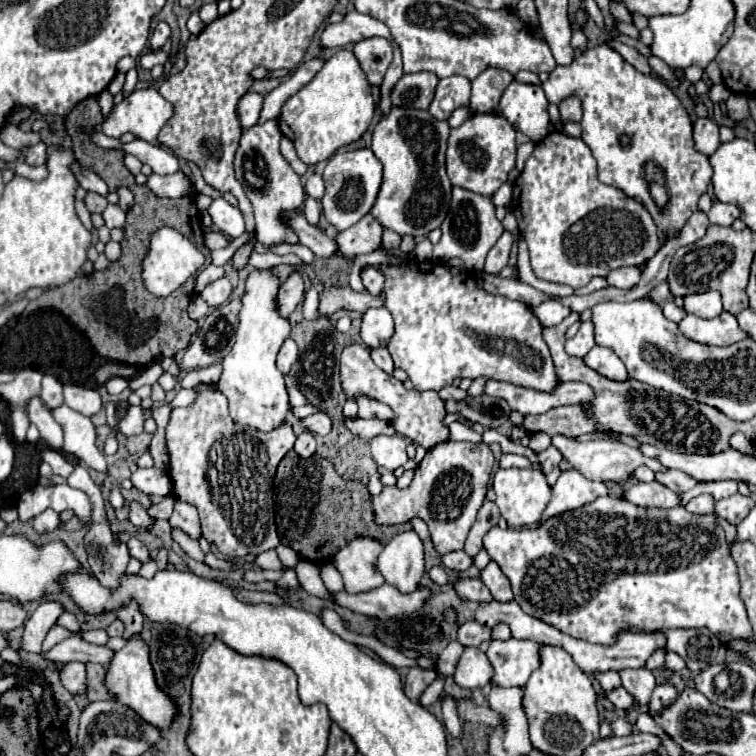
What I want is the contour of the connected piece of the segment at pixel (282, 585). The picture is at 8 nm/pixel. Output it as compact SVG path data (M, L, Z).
M292 569L284 571L284 575L276 581L276 587L278 589L284 589L284 591L296 591L300 585L298 585L298 579L296 579L296 573Z

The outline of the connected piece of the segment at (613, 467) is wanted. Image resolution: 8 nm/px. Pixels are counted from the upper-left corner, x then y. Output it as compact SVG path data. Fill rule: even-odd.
M554 435L552 437L552 445L560 449L560 453L564 455L564 459L570 461L570 465L580 471L586 479L592 481L612 481L612 483L626 483L632 473L636 471L636 467L640 465L648 465L652 471L664 471L664 467L660 467L660 463L656 463L656 459L648 459L644 455L640 455L638 449L628 447L620 441L608 441L608 439L596 439L596 441L576 441L576 439L568 439L564 435Z

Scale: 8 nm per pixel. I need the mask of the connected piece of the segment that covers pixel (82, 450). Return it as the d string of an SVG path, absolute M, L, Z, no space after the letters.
M62 405L52 411L54 419L64 427L64 452L76 455L86 467L106 473L106 459L96 449L96 431L88 417L72 411L68 405Z

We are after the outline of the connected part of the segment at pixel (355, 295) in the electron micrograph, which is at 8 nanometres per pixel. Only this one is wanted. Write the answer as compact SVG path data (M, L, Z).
M322 287L320 291L320 303L318 303L318 315L330 317L336 311L360 311L364 313L370 307L382 307L384 295L372 297L368 293L354 291L350 287Z

